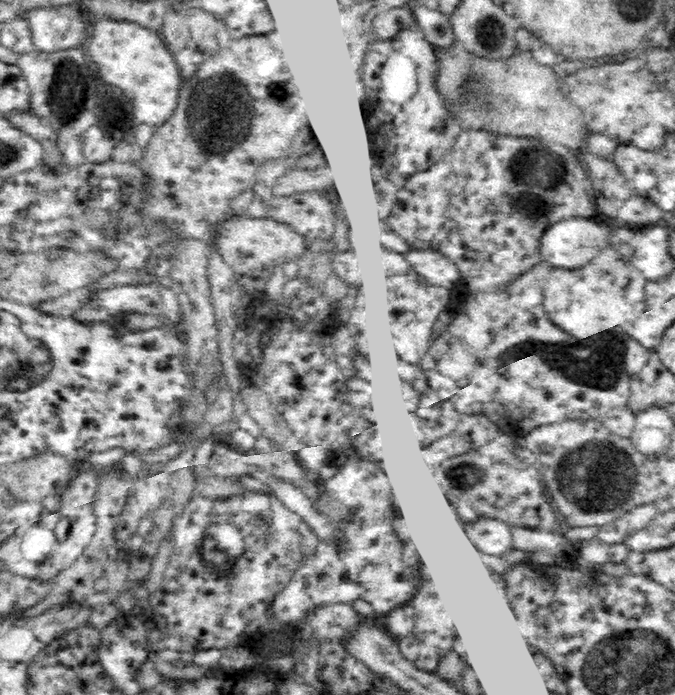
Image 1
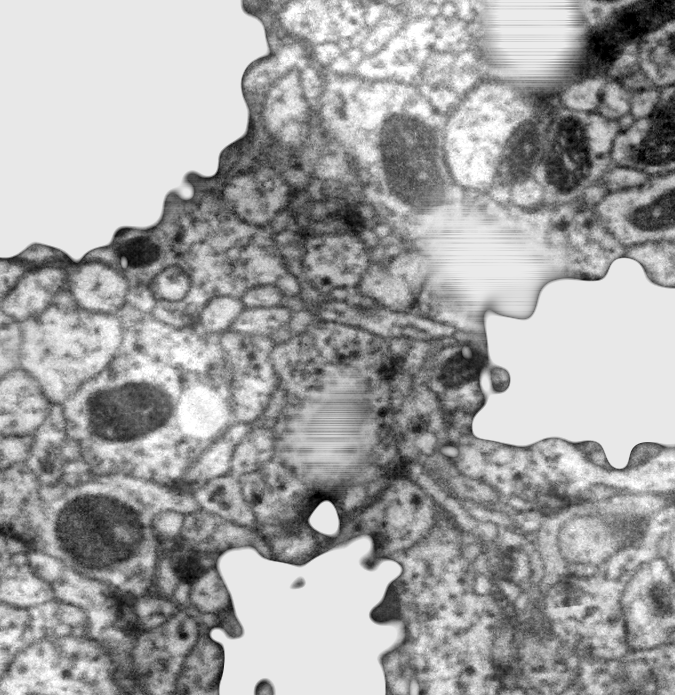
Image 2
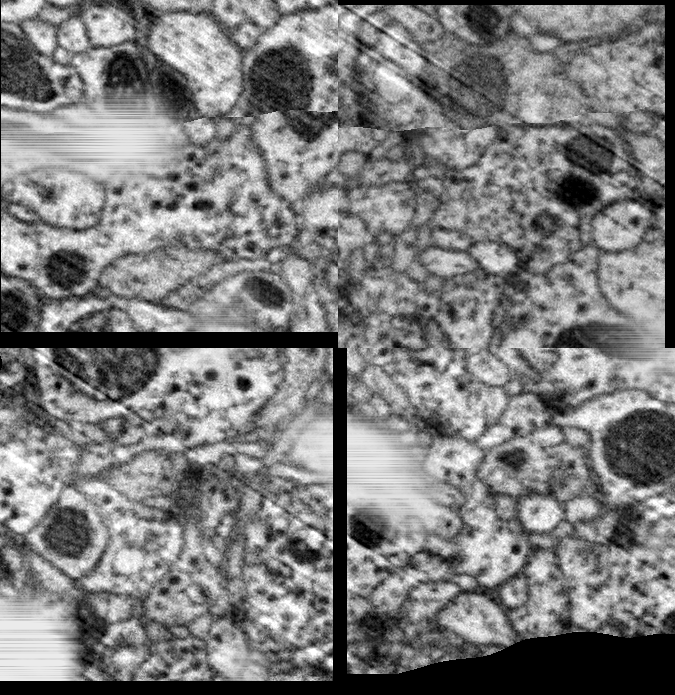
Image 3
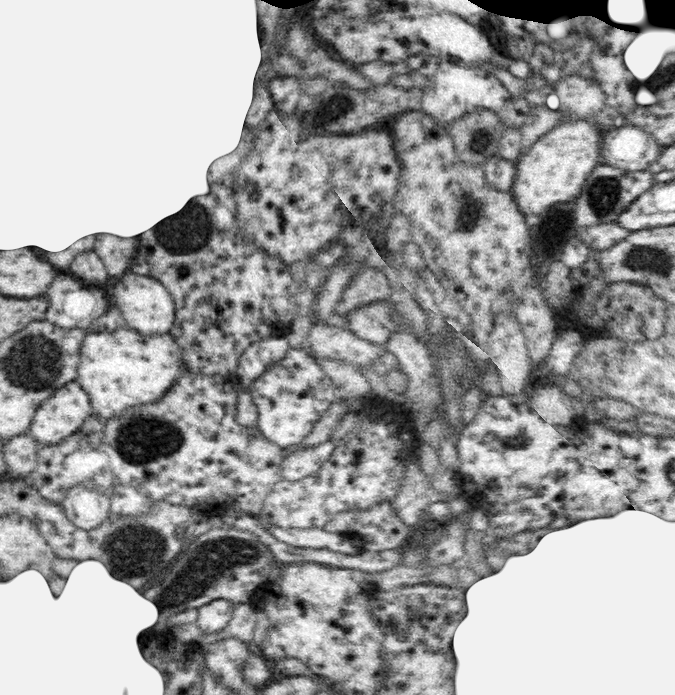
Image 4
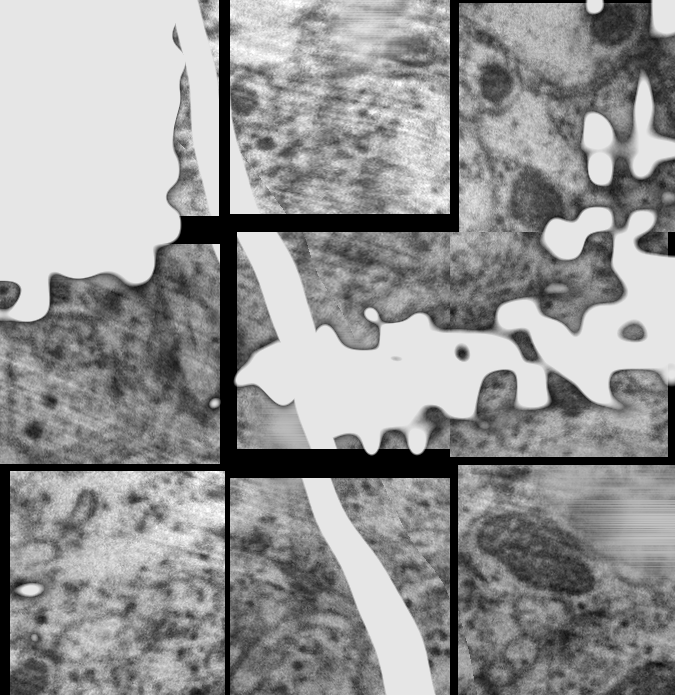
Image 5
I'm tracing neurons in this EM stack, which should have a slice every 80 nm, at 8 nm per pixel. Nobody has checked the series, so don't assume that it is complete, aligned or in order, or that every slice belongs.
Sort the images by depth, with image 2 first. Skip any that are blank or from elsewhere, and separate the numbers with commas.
2, 3, 1, 4, 5

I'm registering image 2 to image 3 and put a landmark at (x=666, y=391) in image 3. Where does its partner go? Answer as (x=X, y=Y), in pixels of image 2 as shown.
(x=77, y=476)

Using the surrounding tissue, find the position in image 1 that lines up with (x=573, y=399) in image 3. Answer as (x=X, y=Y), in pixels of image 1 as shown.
(x=526, y=423)

